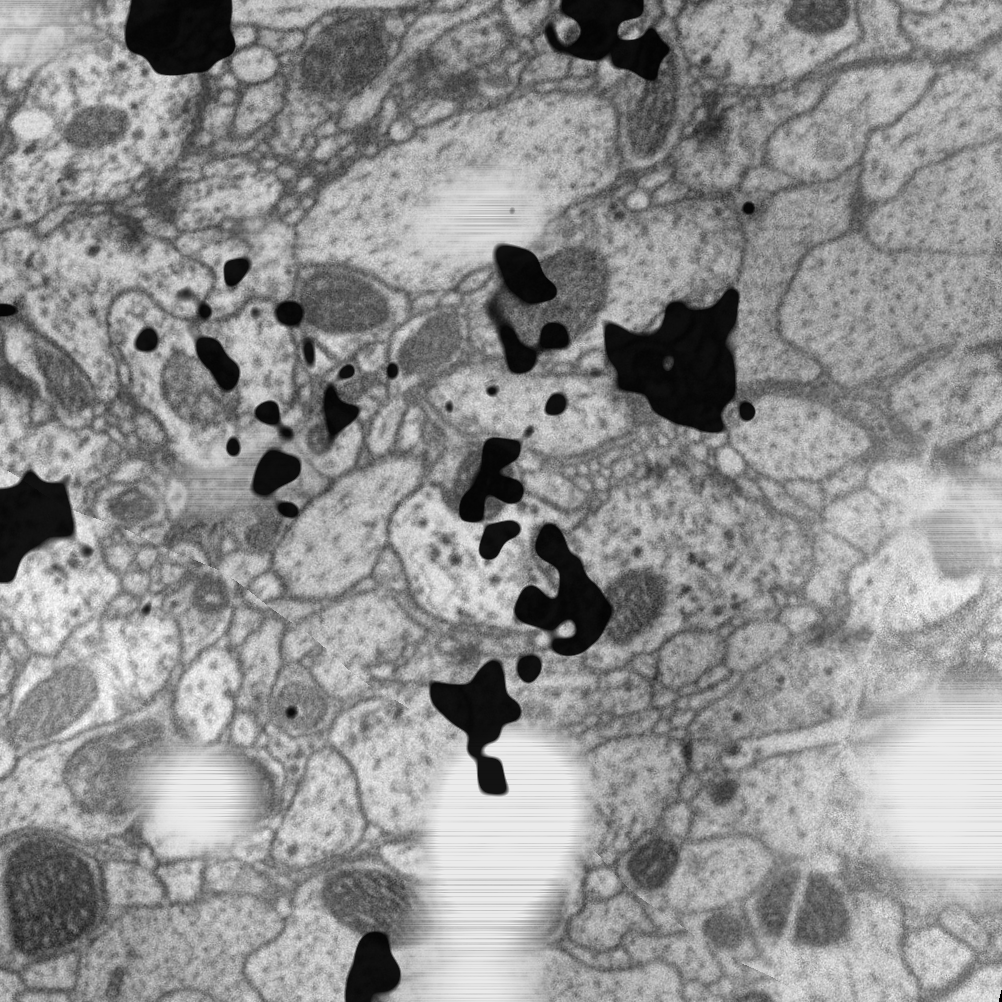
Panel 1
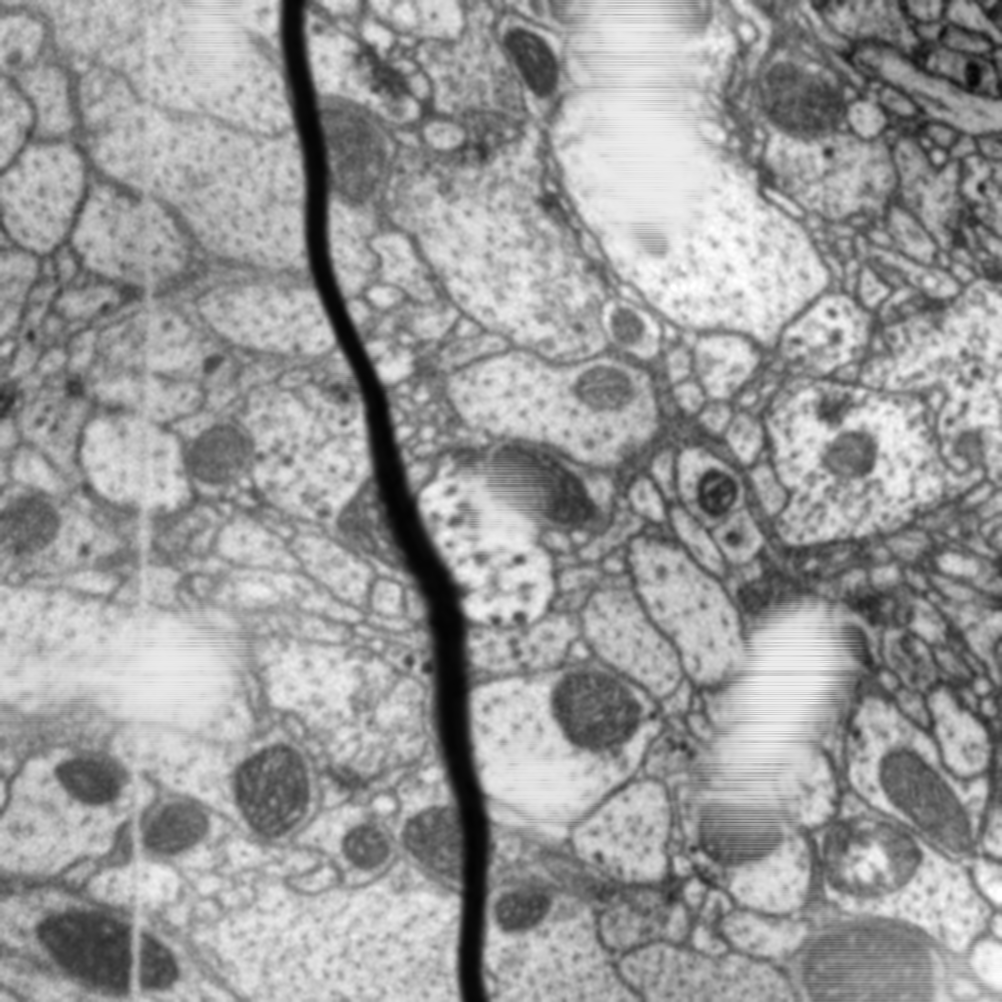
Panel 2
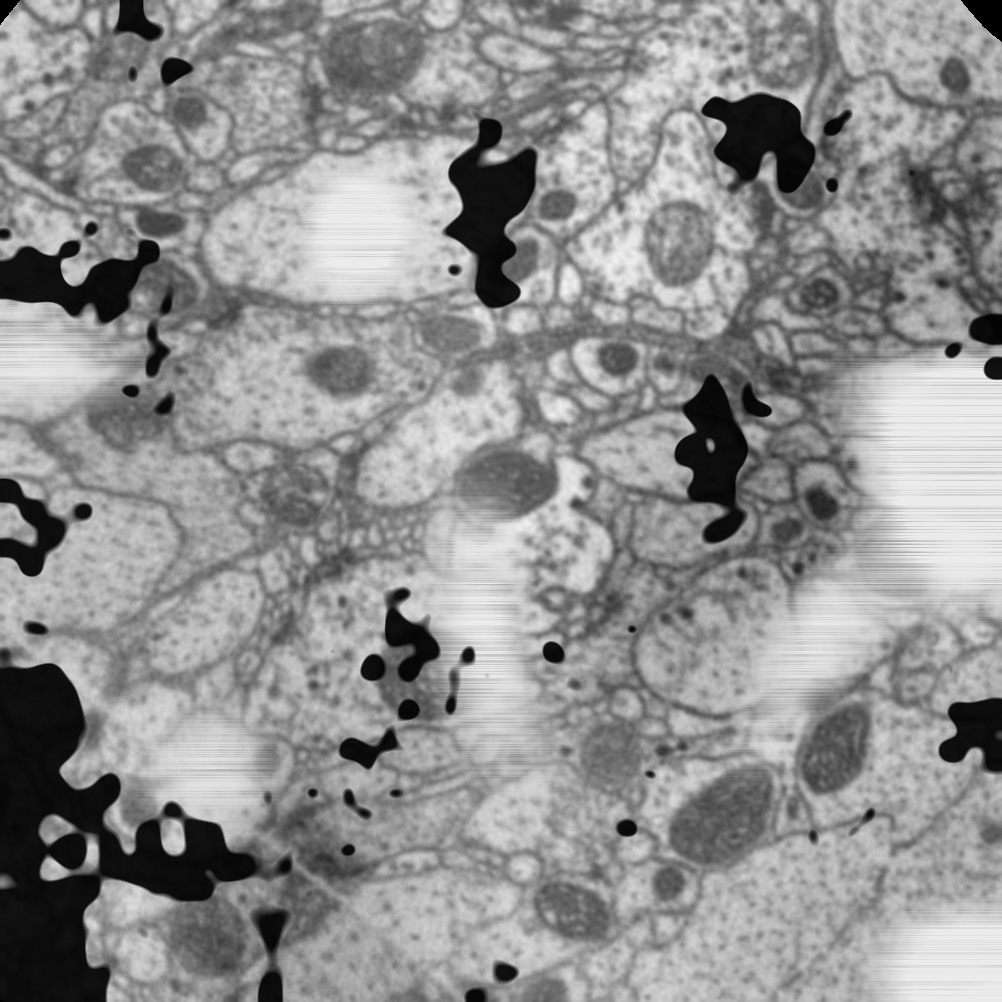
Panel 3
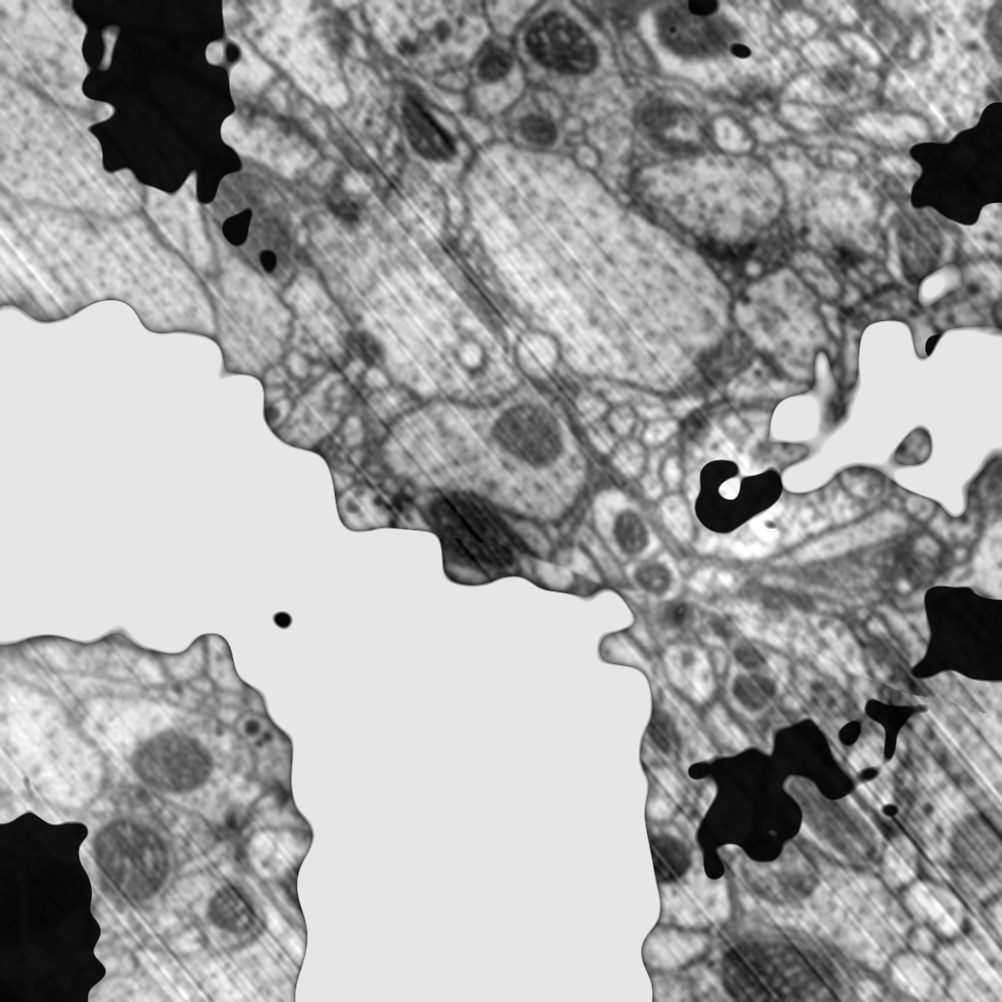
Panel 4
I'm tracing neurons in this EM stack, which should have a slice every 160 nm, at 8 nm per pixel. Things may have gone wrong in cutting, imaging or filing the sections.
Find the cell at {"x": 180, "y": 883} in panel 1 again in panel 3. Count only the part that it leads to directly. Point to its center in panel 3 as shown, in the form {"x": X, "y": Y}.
{"x": 964, "y": 615}

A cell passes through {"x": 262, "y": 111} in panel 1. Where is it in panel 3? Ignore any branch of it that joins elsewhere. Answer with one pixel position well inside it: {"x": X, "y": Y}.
{"x": 506, "y": 53}

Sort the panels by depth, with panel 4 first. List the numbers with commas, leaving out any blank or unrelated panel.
4, 2, 3, 1

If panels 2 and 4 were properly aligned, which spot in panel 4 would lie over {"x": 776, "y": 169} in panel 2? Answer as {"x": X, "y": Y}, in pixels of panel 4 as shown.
{"x": 656, "y": 194}

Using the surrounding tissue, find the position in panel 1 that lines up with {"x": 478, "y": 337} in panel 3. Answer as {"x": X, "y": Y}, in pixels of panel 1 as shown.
{"x": 412, "y": 354}

